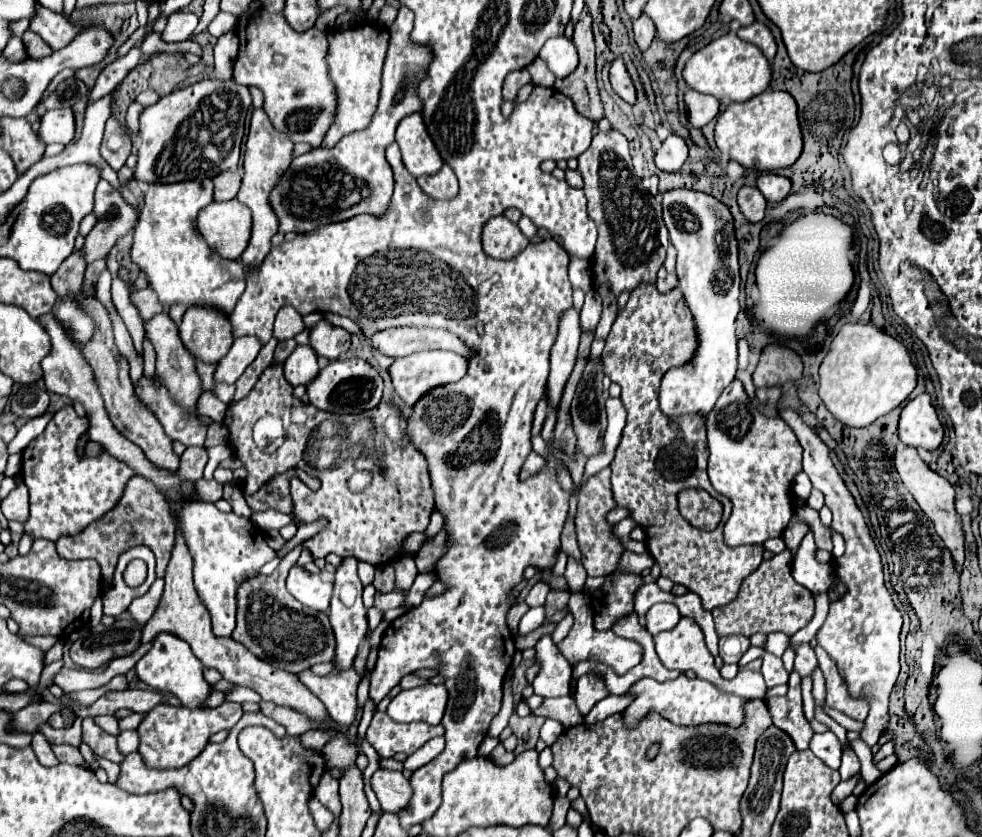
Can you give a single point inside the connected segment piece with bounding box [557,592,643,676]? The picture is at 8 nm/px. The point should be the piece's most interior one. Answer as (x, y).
(583, 642)

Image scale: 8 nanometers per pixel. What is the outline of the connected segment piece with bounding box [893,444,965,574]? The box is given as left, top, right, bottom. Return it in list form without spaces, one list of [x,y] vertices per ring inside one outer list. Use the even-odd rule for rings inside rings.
[[[899,444],[899,448],[895,448],[893,454],[893,466],[901,478],[901,482],[905,484],[905,488],[911,492],[911,496],[915,498],[915,502],[921,506],[921,510],[927,514],[927,518],[933,522],[937,534],[941,536],[941,540],[945,542],[945,546],[951,550],[953,562],[955,562],[955,570],[961,574],[963,570],[963,560],[965,560],[965,550],[963,550],[963,530],[959,530],[957,526],[957,512],[955,512],[955,492],[951,488],[951,484],[939,476],[937,472],[933,472],[917,454],[915,448],[911,446],[903,446]]]

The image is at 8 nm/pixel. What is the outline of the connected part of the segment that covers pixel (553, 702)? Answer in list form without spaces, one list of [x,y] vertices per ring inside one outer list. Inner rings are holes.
[[[563,696],[563,698],[547,698],[543,708],[535,710],[535,714],[543,714],[547,718],[555,718],[559,720],[563,726],[575,726],[583,722],[583,716],[577,712],[575,702],[571,696]]]

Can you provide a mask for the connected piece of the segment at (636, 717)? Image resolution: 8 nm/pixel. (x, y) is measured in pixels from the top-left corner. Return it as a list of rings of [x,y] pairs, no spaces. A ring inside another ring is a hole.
[[[681,674],[677,680],[671,680],[671,682],[657,682],[653,678],[641,678],[627,690],[627,694],[635,696],[631,700],[631,704],[621,712],[621,722],[627,728],[639,726],[639,722],[649,712],[659,712],[663,718],[667,718],[679,726],[703,724],[703,722],[721,722],[721,724],[729,724],[729,726],[739,726],[743,722],[745,698],[739,698],[733,694],[723,694],[707,680],[699,680],[699,678],[689,680],[685,674]]]

